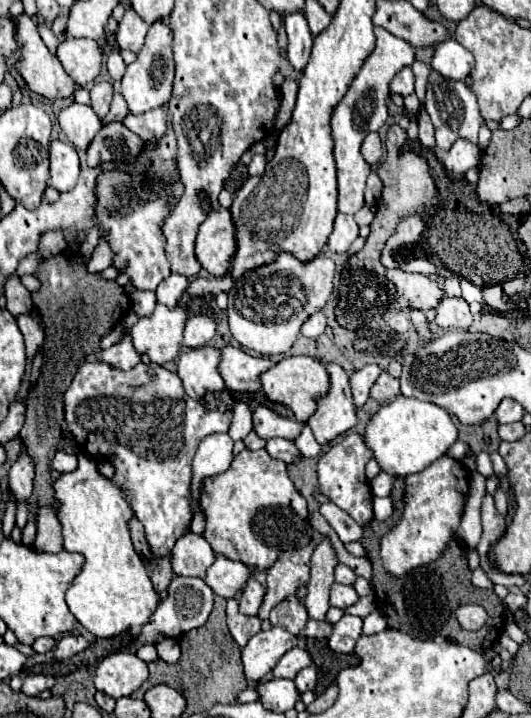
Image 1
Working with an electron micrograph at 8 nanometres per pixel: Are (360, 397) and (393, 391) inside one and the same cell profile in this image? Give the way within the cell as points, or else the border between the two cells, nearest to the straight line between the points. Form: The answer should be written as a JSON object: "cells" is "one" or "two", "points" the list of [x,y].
{"cells":"two","points":[[370,397],[371,387],[373,387],[375,381],[377,381],[377,379],[379,378],[379,375],[383,374],[383,370]]}

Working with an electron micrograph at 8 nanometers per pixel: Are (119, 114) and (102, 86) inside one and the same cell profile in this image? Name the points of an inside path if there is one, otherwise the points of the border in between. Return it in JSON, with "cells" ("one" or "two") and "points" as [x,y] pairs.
{"cells":"two","points":[[102,120],[104,119],[104,116],[107,116],[114,94],[118,90]]}

